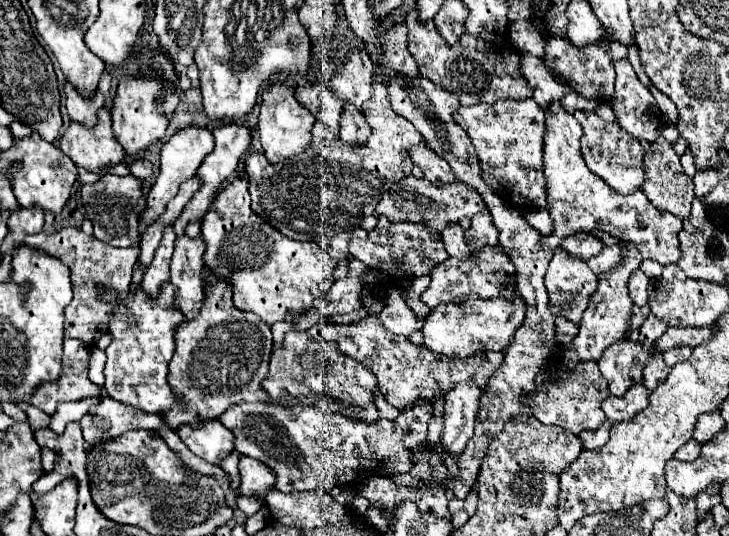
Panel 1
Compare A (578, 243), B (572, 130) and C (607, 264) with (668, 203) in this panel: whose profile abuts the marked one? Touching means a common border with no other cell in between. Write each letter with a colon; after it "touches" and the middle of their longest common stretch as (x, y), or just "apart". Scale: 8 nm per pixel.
A: apart
B: touches (659, 209)
C: apart

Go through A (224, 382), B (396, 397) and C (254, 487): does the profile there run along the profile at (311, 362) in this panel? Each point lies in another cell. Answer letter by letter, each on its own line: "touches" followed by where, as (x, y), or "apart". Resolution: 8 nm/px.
A: touches (266, 375)
B: touches (343, 354)
C: apart

